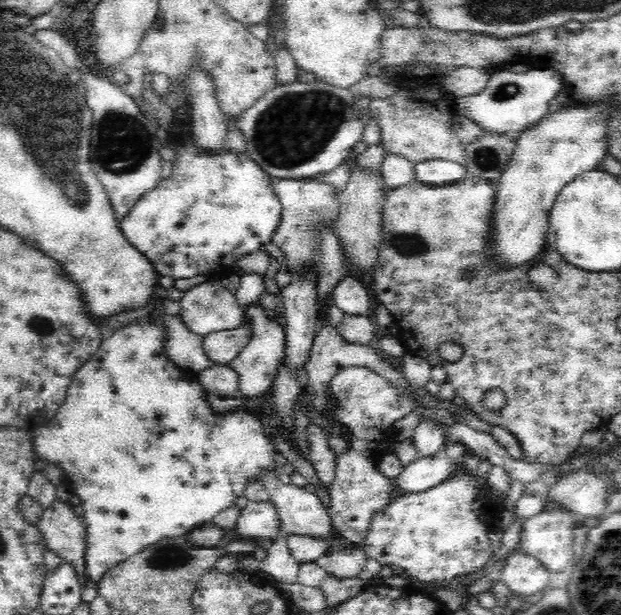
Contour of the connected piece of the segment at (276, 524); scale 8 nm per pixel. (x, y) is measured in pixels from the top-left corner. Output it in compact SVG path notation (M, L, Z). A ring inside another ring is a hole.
M249 501L235 526L238 536L246 538L264 538L273 540L280 532L281 520L272 501Z

